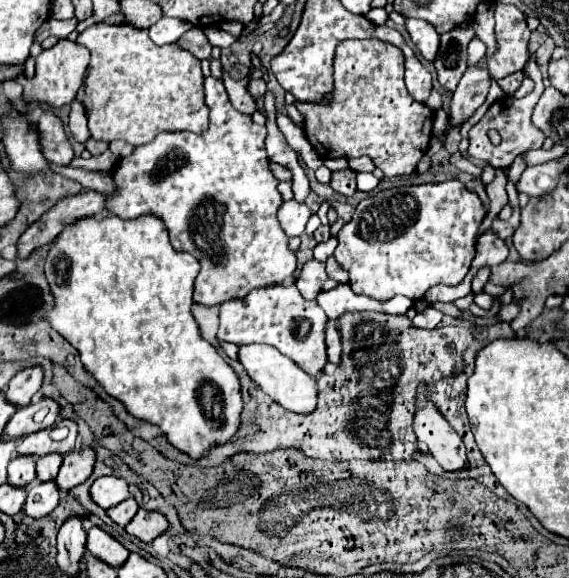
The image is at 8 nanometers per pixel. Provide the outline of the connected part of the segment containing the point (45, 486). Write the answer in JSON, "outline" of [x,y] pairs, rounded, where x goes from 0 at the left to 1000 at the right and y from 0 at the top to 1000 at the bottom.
{"outline":[[[62,836],[47,846],[47,867],[40,888],[54,898],[83,894],[104,870],[104,853],[97,853],[97,836]]]}

